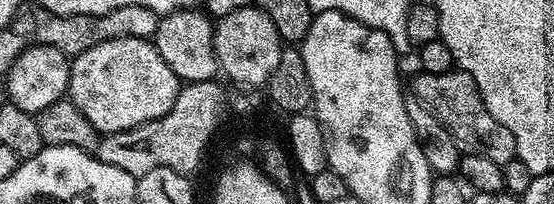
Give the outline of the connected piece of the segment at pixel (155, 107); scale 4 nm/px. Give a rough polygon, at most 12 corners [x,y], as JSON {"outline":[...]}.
{"outline":[[146,38],[70,62],[67,97],[101,135],[166,116],[182,83]]}

